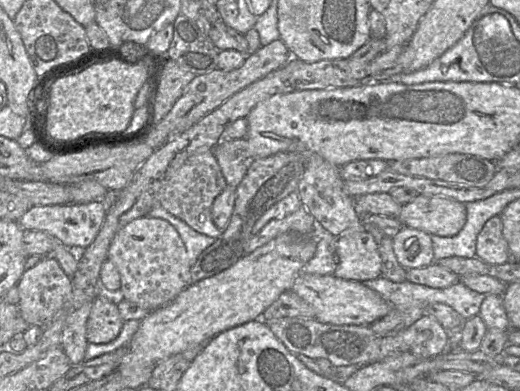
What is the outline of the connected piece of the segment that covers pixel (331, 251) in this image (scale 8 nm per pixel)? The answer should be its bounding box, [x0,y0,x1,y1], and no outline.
[304,225,338,275]

